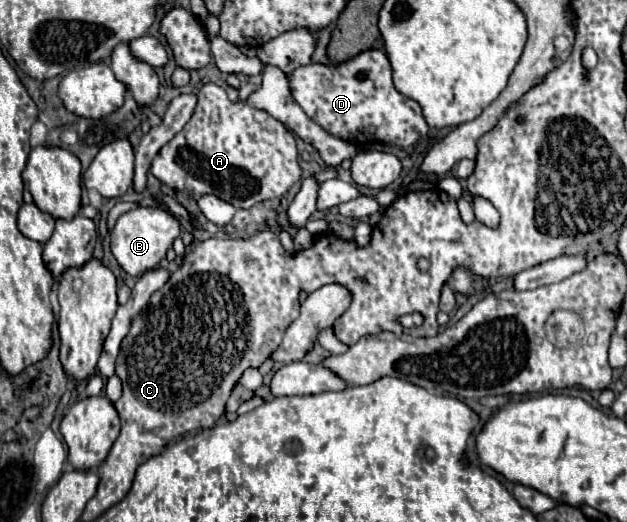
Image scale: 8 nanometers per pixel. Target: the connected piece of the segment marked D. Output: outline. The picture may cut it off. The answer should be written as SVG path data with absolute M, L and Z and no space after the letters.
M381 50L361 52L341 66L331 62L301 66L291 74L289 84L293 98L313 122L359 148L371 142L387 142L407 148L429 130L421 106L395 90L391 64Z

